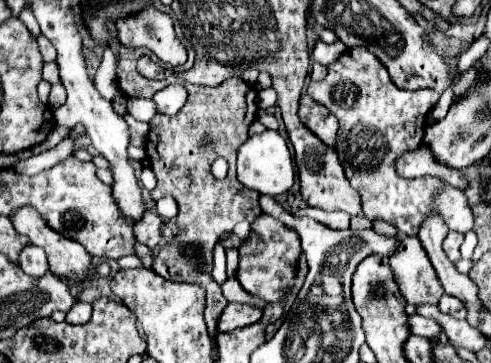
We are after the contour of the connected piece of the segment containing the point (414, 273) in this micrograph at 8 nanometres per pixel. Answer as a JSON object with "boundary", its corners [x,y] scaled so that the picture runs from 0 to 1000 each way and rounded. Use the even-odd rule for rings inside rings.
{"boundary":[[[817,656],[804,694],[792,705],[792,727],[804,777],[833,837],[890,837],[906,810],[886,744],[878,738],[874,705],[862,694],[849,656]]]}

